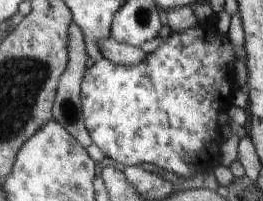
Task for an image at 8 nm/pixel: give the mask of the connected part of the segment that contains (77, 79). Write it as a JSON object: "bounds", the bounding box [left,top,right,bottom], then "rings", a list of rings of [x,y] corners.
{"bounds":[51,22,95,150],"rings":[[[74,22],[69,24],[69,30],[67,30],[67,48],[68,48],[68,63],[65,72],[61,75],[58,82],[58,89],[56,90],[54,104],[51,107],[51,118],[61,124],[85,150],[95,150],[93,148],[93,141],[85,128],[83,122],[83,112],[81,112],[81,82],[83,76],[88,67],[85,65],[87,62],[87,52],[85,52],[85,44],[83,44],[83,33],[81,28]]]}

